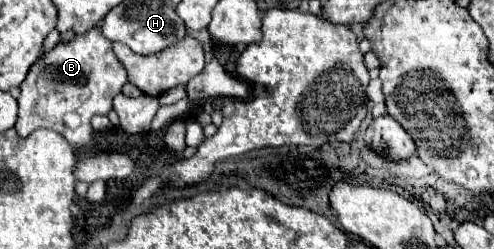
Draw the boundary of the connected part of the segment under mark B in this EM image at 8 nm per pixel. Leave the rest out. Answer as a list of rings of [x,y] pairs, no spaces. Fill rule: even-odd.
[[[90,29],[86,35],[76,35],[68,43],[56,45],[50,53],[40,57],[34,67],[30,69],[28,79],[20,85],[22,93],[18,97],[20,113],[16,121],[16,131],[20,137],[28,137],[32,131],[46,127],[52,131],[58,131],[74,149],[88,151],[88,153],[100,153],[100,149],[94,143],[94,131],[90,125],[92,115],[106,115],[112,109],[112,99],[122,93],[122,87],[126,83],[126,69],[122,69],[118,57],[112,51],[112,41],[106,39],[100,31]]]

